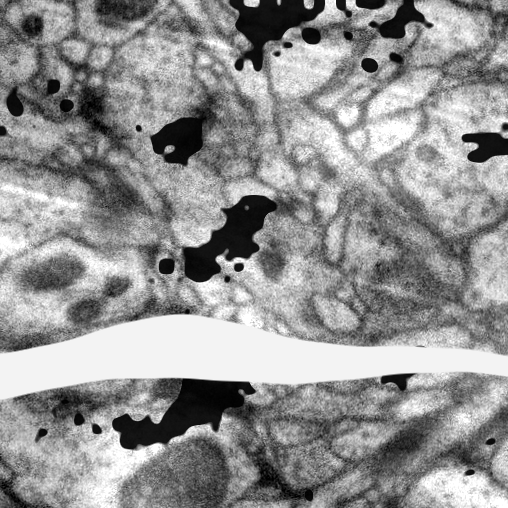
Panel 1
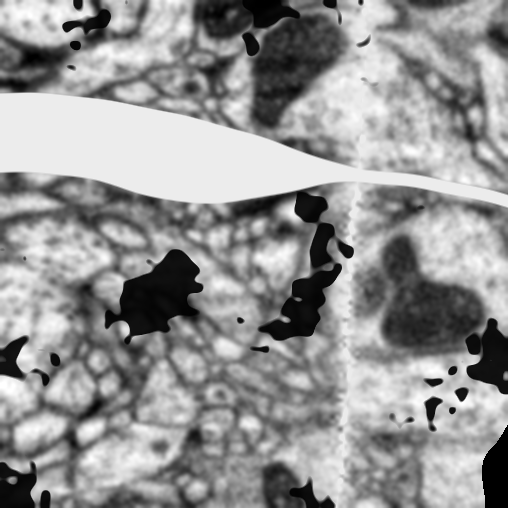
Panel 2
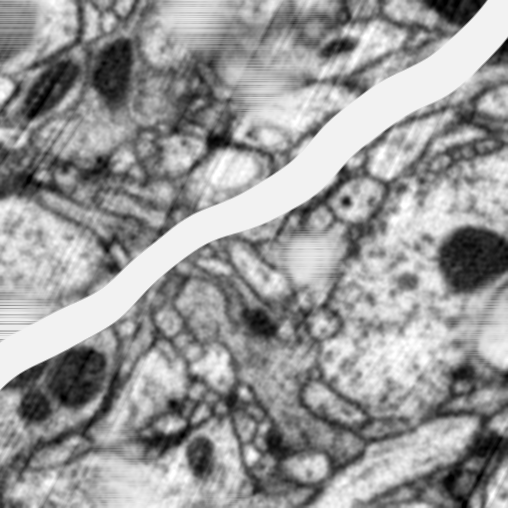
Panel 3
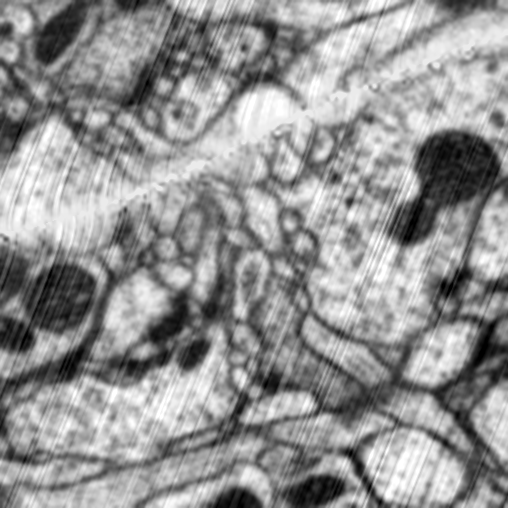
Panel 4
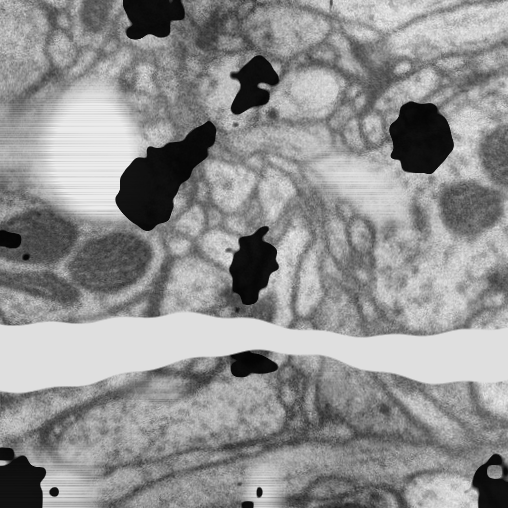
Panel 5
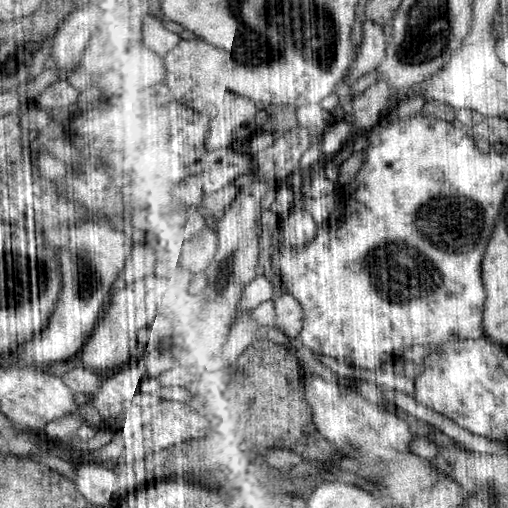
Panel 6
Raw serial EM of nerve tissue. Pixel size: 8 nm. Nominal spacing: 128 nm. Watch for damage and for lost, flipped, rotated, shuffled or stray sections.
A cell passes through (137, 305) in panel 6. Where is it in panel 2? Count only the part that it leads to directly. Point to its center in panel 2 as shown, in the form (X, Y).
(280, 257)

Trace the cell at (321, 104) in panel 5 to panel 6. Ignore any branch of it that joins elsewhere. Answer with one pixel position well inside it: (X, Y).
(219, 168)

